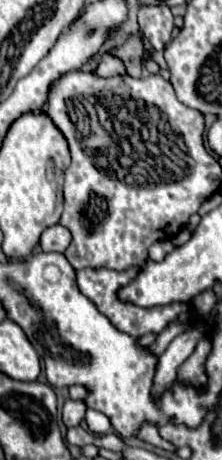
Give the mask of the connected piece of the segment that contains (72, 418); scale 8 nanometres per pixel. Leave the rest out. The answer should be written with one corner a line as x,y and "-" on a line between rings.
70,398
66,400
64,410
62,410
62,418
68,428
78,426
84,420
84,414
86,414
86,406
82,400
70,400

